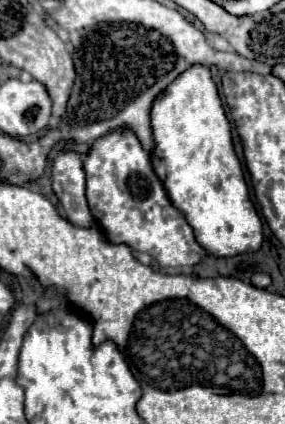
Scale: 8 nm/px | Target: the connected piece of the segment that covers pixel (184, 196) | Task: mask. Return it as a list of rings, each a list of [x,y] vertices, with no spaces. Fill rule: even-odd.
[[[193,65],[155,99],[151,129],[155,133],[153,169],[163,181],[171,205],[187,217],[199,245],[217,257],[257,251],[263,241],[263,225],[249,199],[243,169],[231,143],[231,125],[209,67]]]

